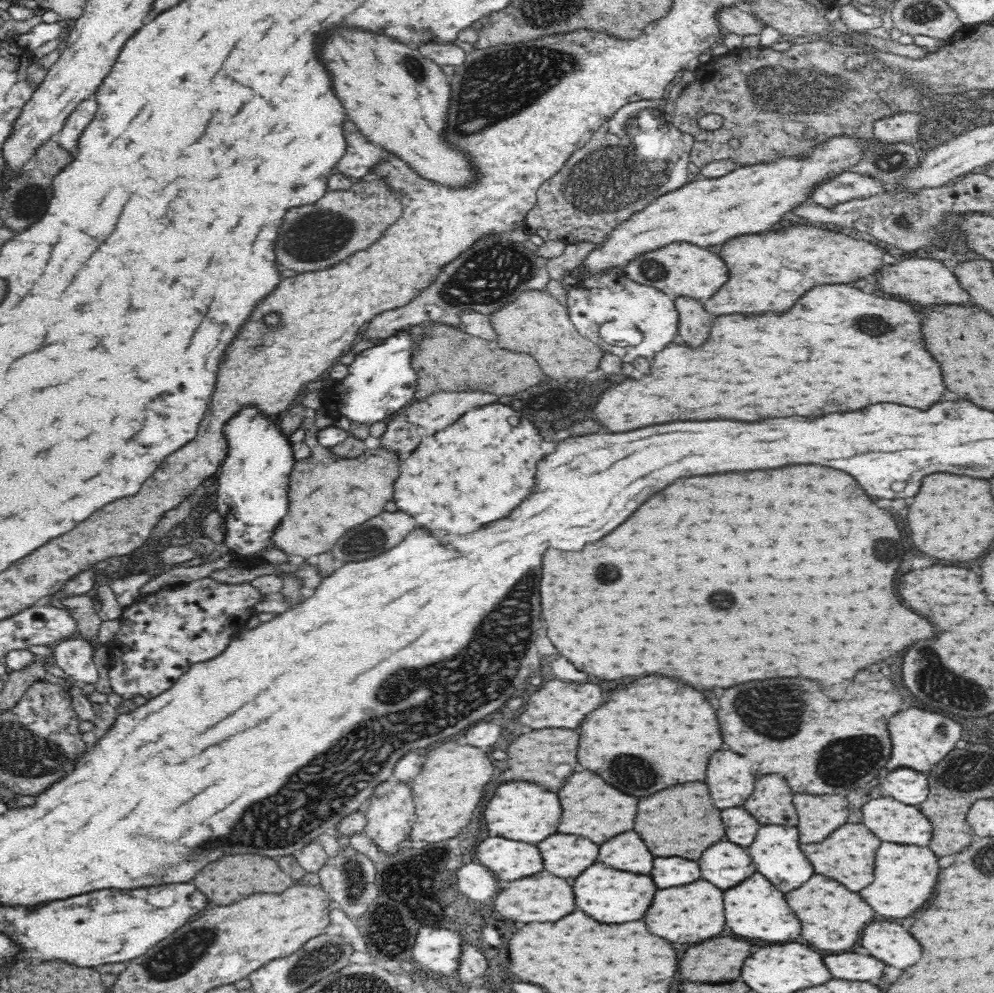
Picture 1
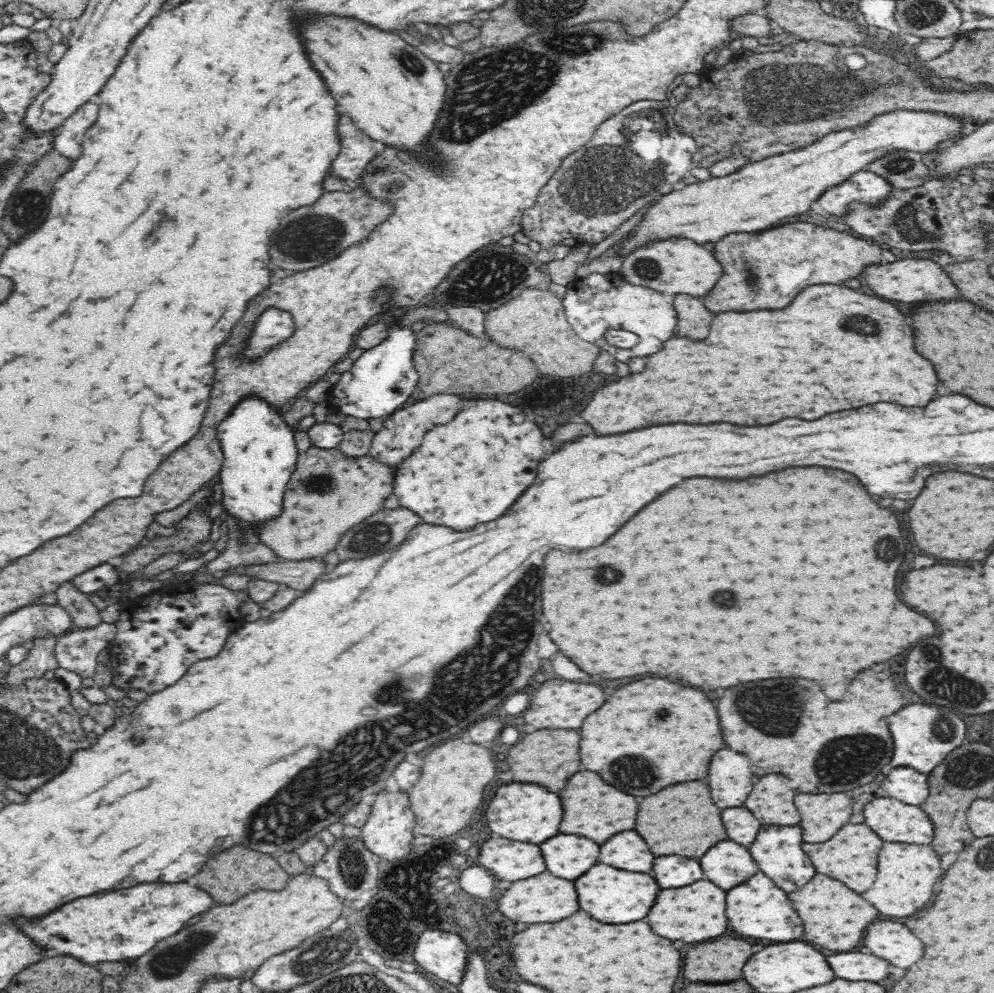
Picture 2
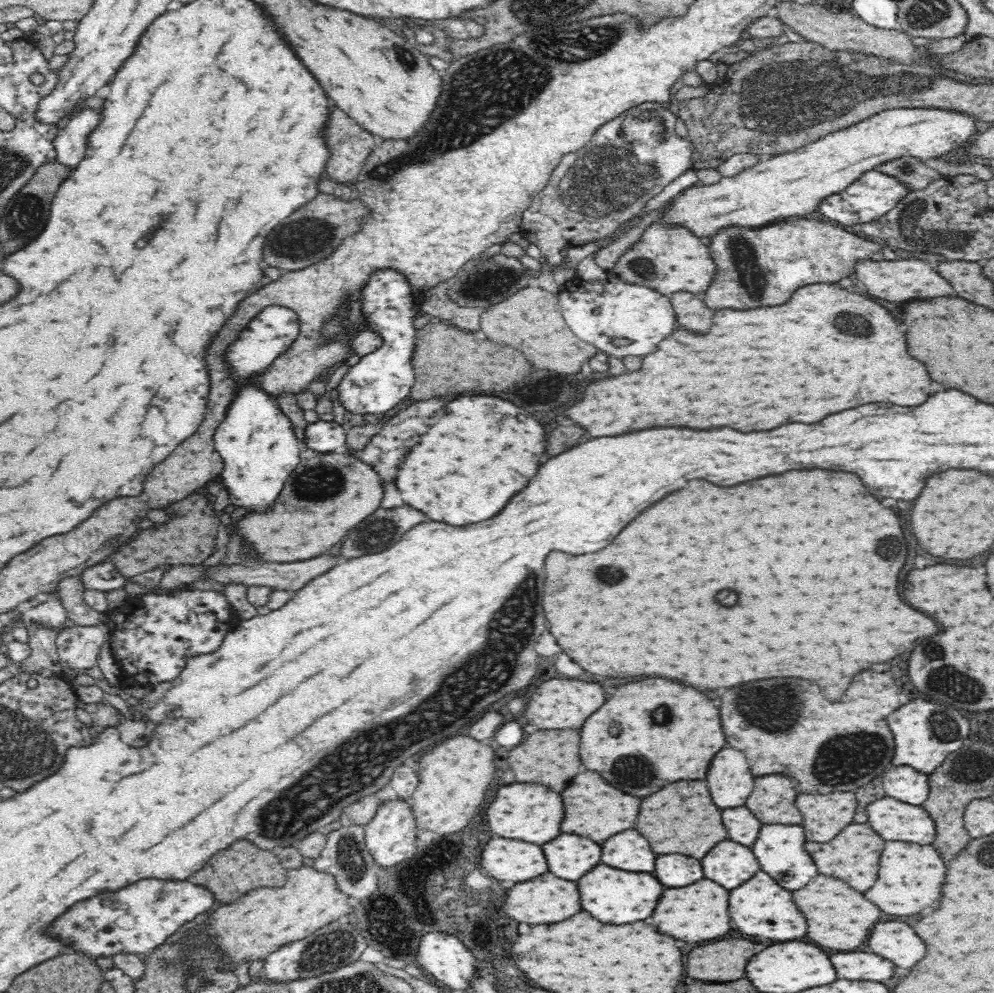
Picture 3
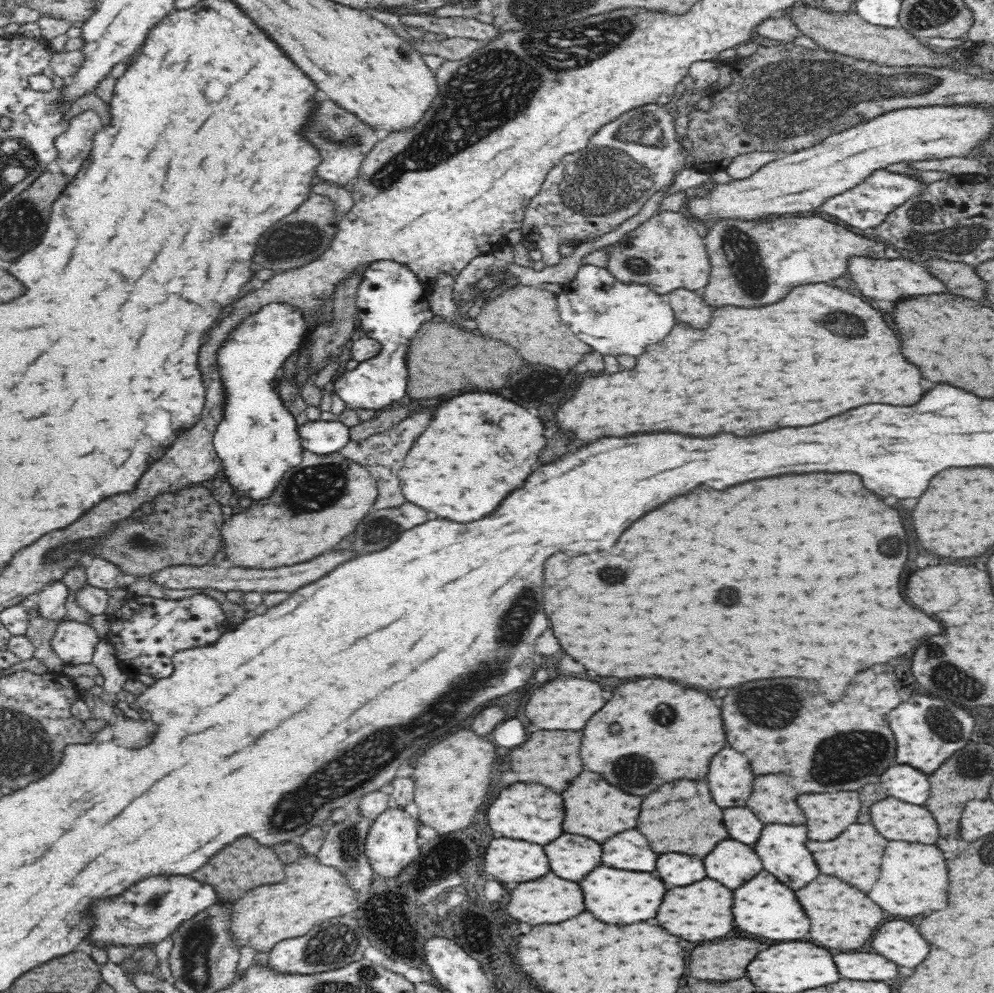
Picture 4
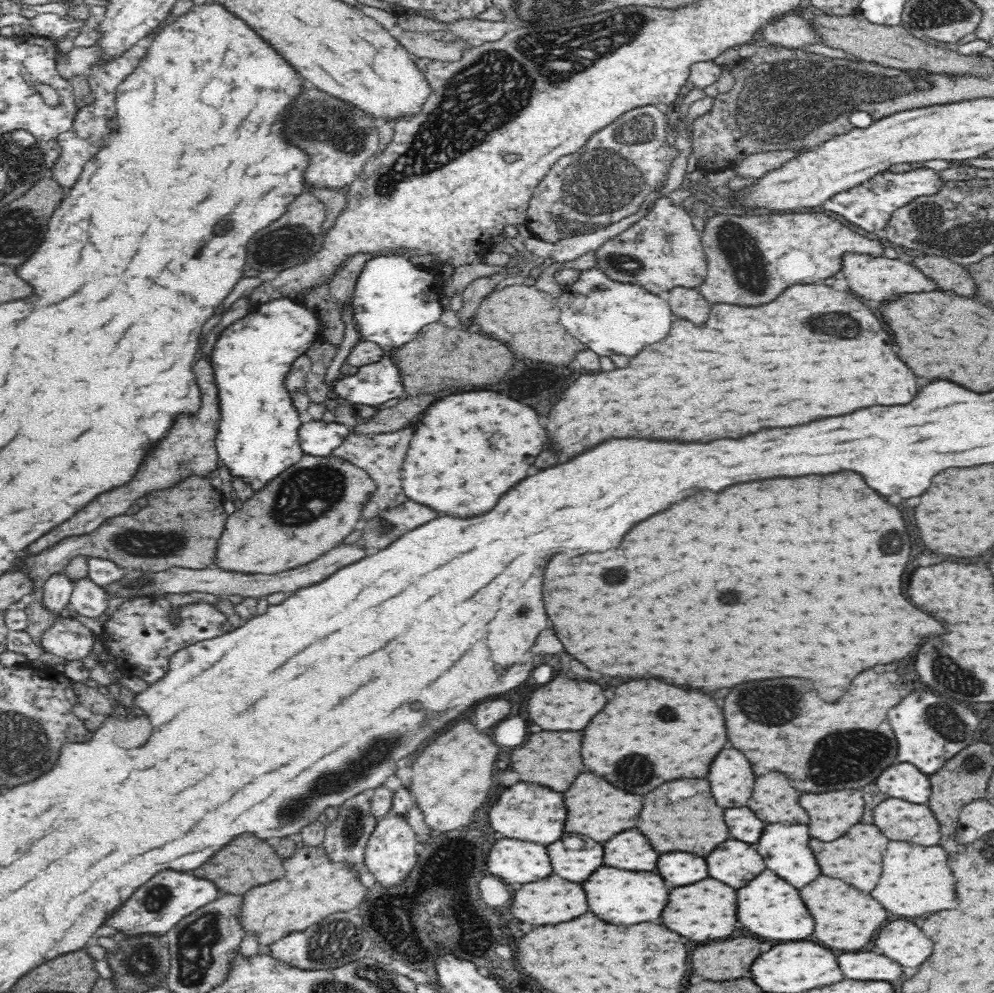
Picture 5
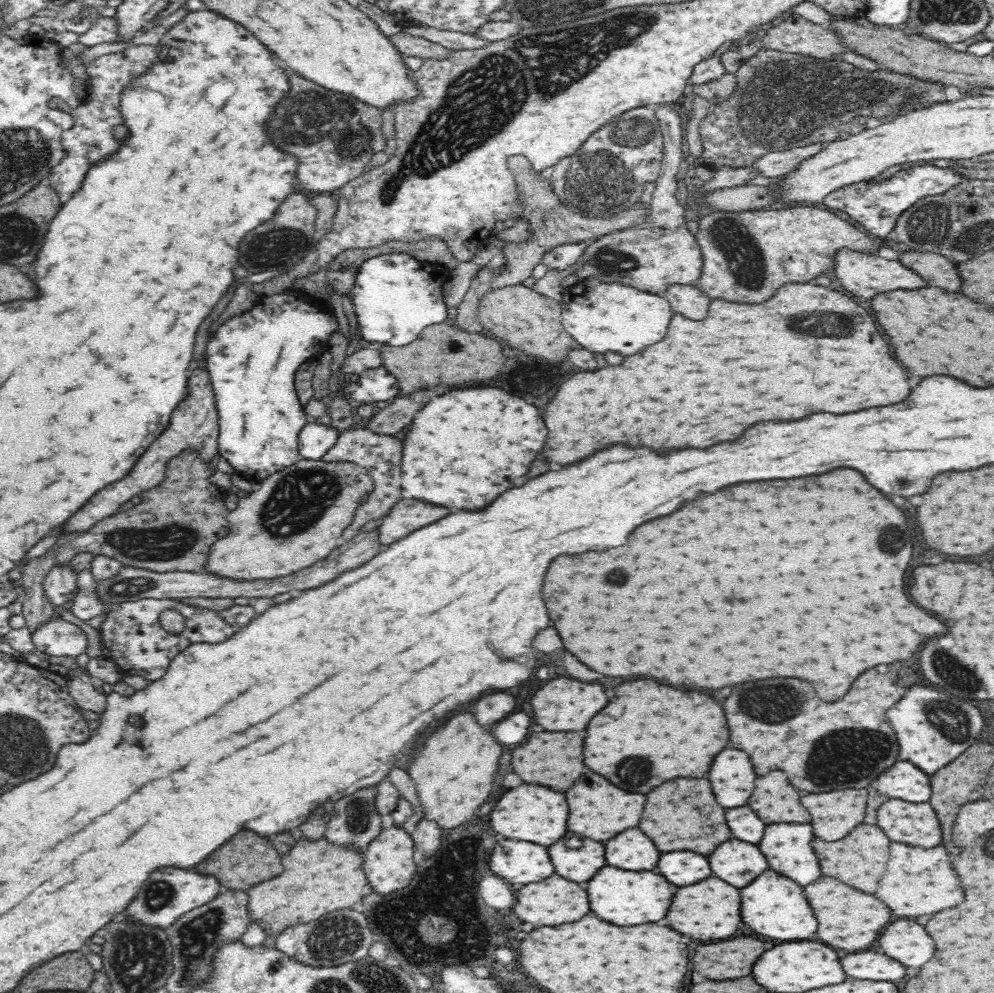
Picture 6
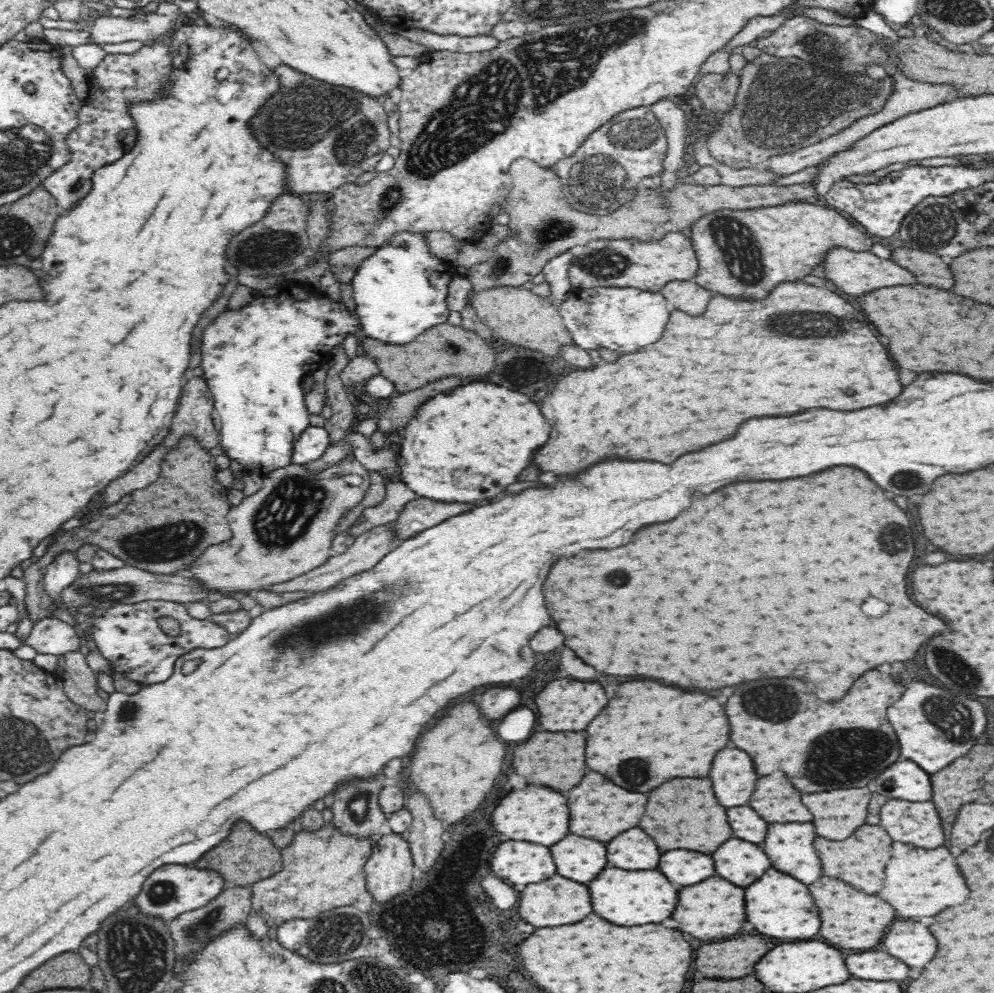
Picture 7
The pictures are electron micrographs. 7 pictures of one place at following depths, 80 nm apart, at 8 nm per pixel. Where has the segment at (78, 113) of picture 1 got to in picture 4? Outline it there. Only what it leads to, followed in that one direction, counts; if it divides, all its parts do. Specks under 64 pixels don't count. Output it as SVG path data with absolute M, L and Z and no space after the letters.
M92 109L68 120L65 131L55 140L57 157L54 167L64 171L66 175L76 174L82 166L82 160L86 160L90 152L90 140L94 132L98 132L98 128L102 128L102 120Z

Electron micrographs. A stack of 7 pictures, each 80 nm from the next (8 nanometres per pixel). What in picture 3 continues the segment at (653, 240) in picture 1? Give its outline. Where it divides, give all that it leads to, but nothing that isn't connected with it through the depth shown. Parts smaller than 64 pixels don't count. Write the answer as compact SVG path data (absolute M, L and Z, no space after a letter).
M895 108L874 113L874 116L853 124L850 128L821 136L817 141L795 151L762 158L751 167L742 169L737 175L720 178L716 184L705 186L699 183L686 188L664 205L664 212L660 214L657 224L663 224L665 228L677 226L692 232L696 238L712 239L718 232L732 226L762 228L789 217L799 218L802 214L810 214L818 210L821 201L830 196L830 193L840 192L863 172L874 169L880 163L906 155L927 161L947 154L951 150L962 148L970 140L970 136L978 132L975 122L976 119L971 116L939 108Z

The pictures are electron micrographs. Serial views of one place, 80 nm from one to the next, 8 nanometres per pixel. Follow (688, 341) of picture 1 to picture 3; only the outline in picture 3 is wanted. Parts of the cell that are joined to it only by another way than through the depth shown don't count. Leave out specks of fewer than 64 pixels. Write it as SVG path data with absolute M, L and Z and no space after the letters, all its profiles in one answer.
M789 217L782 221L762 226L762 228L732 228L728 234L716 234L714 244L710 240L709 248L712 248L712 258L718 267L714 284L710 284L705 290L704 302L697 295L688 292L673 293L671 303L674 307L677 322L680 322L682 330L694 332L694 334L706 334L712 324L712 310L724 310L724 308L734 308L734 310L750 310L750 308L762 308L762 306L782 306L786 304L792 294L808 284L836 284L850 274L856 272L856 266L860 260L872 260L874 262L884 260L882 245L876 241L866 240L854 233L828 222L812 219L802 219Z

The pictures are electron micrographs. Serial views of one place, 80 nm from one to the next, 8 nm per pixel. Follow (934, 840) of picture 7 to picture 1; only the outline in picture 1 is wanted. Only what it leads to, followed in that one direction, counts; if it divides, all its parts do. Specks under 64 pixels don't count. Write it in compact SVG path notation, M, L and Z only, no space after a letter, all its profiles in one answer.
M882 797L870 800L862 808L862 824L868 826L882 842L896 842L896 844L916 844L916 846L928 846L930 842L930 822L926 816L906 804L898 804L898 800Z

